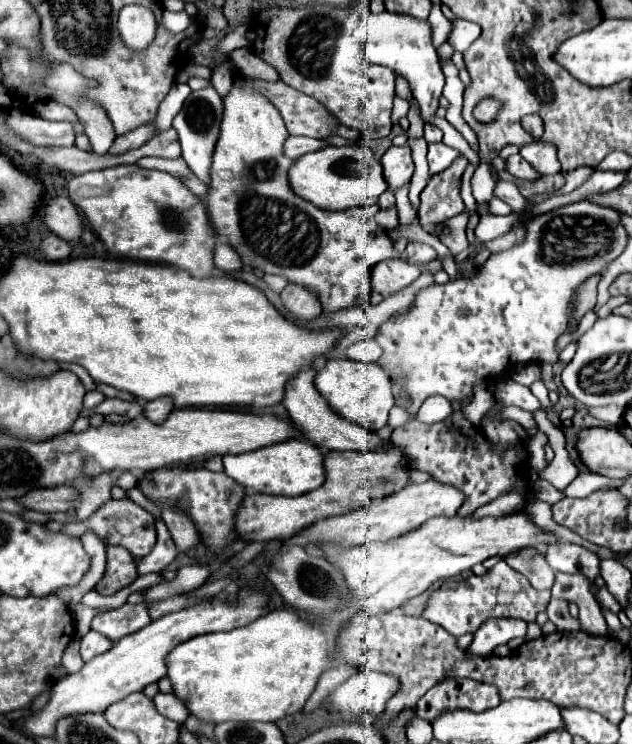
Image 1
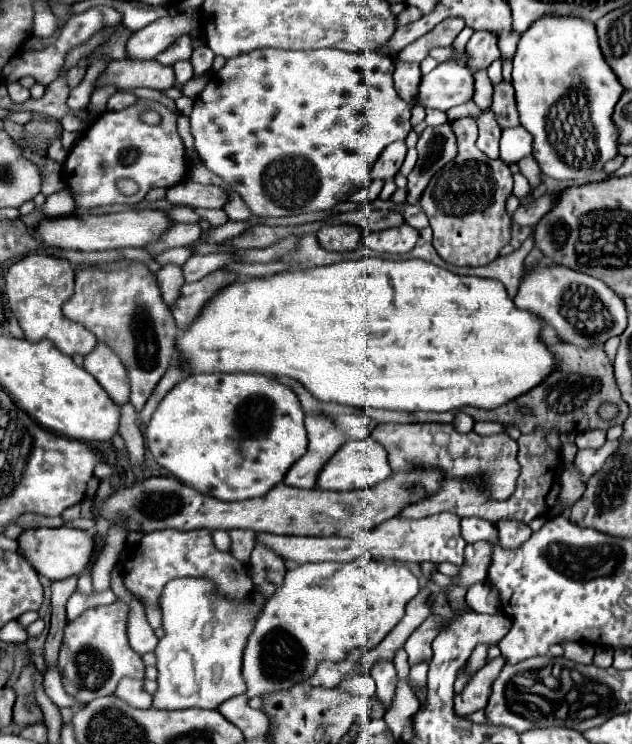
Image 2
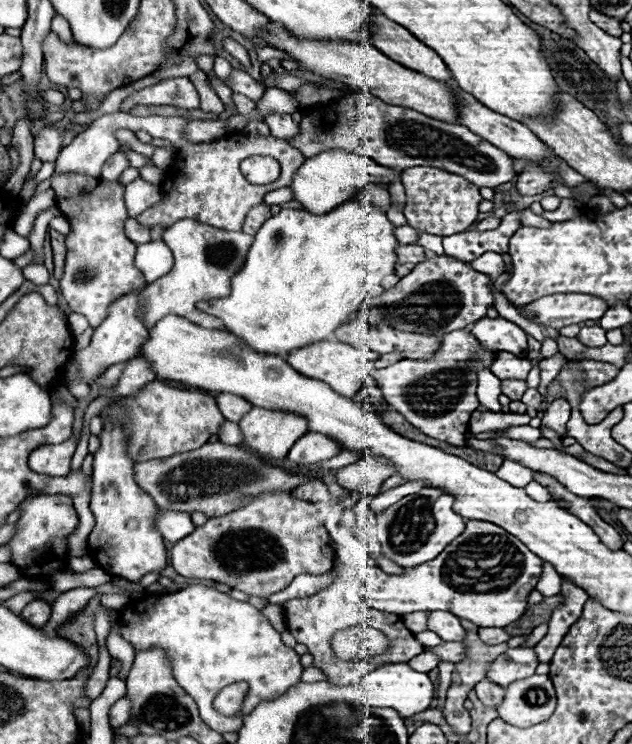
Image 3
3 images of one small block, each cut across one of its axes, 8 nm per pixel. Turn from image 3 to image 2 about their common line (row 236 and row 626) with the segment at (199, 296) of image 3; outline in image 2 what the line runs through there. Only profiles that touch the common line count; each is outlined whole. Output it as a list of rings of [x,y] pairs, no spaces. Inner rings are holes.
[[[178,578],[168,582],[160,596],[160,608],[164,614],[162,628],[166,634],[156,648],[158,690],[154,694],[154,708],[218,708],[228,698],[244,694],[246,686],[242,680],[242,652],[254,626],[252,620],[262,610],[264,602],[266,598],[260,592],[254,592],[246,600],[222,596],[216,592],[216,586],[210,578]]]

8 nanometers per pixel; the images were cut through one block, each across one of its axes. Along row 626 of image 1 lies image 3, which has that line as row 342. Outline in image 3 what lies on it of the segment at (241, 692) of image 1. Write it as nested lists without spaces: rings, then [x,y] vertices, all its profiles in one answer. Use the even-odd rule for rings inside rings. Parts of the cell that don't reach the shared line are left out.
[[[348,200],[344,204],[340,204],[338,208],[334,208],[332,212],[328,214],[322,214],[322,216],[316,216],[316,214],[310,214],[306,210],[280,210],[280,214],[272,216],[270,220],[266,220],[260,230],[256,232],[256,242],[252,242],[248,254],[246,254],[246,262],[244,266],[240,268],[240,272],[232,278],[230,282],[230,294],[226,298],[214,298],[214,300],[204,300],[204,302],[198,302],[198,310],[206,312],[206,314],[212,314],[216,318],[222,320],[224,324],[224,332],[236,336],[240,342],[244,342],[246,346],[250,346],[254,352],[260,352],[260,354],[274,354],[274,356],[280,356],[280,354],[290,354],[294,350],[300,350],[304,346],[310,346],[310,344],[316,344],[320,340],[328,340],[336,326],[342,326],[344,322],[348,322],[348,318],[352,318],[352,314],[358,312],[358,306],[362,306],[364,298],[368,296],[368,290],[376,284],[380,284],[380,280],[386,276],[386,274],[392,274],[394,270],[394,260],[396,260],[396,238],[392,238],[392,230],[394,230],[394,224],[388,222],[386,214],[376,210],[372,204],[368,202],[360,202],[360,200]]]

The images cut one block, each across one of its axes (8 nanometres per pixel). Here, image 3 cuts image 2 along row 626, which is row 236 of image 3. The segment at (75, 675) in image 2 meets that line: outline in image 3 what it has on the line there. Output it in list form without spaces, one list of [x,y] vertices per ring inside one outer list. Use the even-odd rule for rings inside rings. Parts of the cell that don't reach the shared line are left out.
[[[54,172],[52,178],[52,190],[56,194],[56,206],[62,210],[62,216],[66,216],[70,220],[70,232],[66,234],[66,268],[64,268],[64,276],[60,278],[60,292],[66,298],[68,306],[72,312],[86,316],[86,320],[90,322],[92,328],[100,326],[100,322],[104,320],[106,308],[120,296],[132,292],[132,290],[140,290],[146,280],[144,274],[134,266],[134,256],[136,256],[136,244],[130,242],[124,236],[124,222],[128,220],[128,212],[124,206],[124,188],[126,184],[122,184],[120,180],[108,182],[96,176],[86,176],[86,174],[58,174]]]

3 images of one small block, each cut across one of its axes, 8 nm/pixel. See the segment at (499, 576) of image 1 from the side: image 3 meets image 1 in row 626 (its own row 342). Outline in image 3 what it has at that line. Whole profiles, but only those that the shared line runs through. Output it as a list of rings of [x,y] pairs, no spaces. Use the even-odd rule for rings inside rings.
[[[454,330],[442,336],[440,350],[426,360],[398,360],[386,368],[374,370],[374,378],[382,388],[384,400],[392,404],[412,426],[416,426],[422,434],[454,444],[464,446],[464,432],[468,430],[468,420],[472,412],[478,408],[476,386],[478,376],[472,368],[472,354],[478,354],[478,362],[490,368],[492,360],[498,352],[488,352],[476,342],[476,338],[466,330]]]

